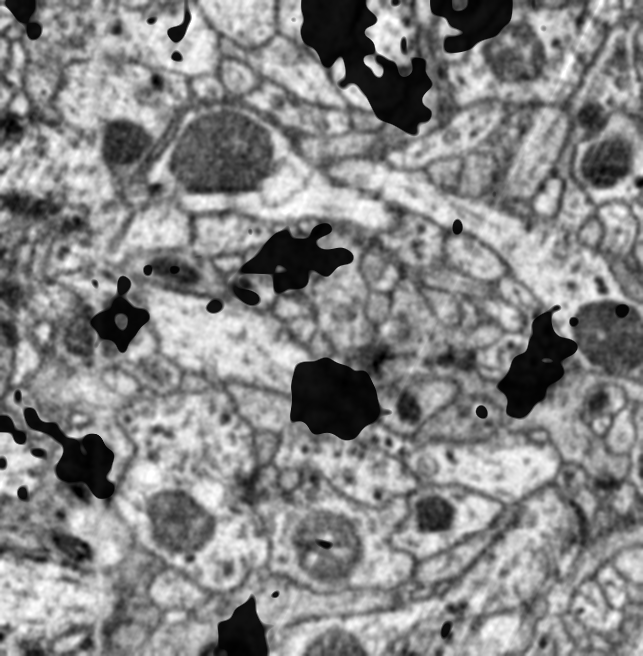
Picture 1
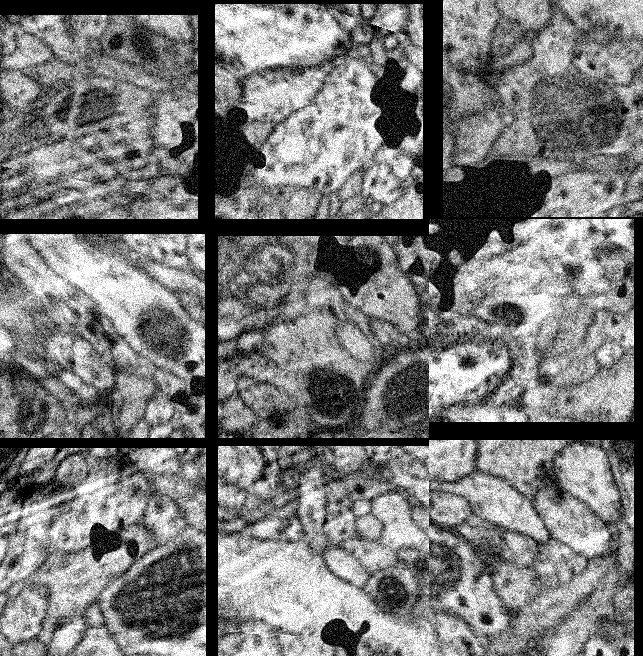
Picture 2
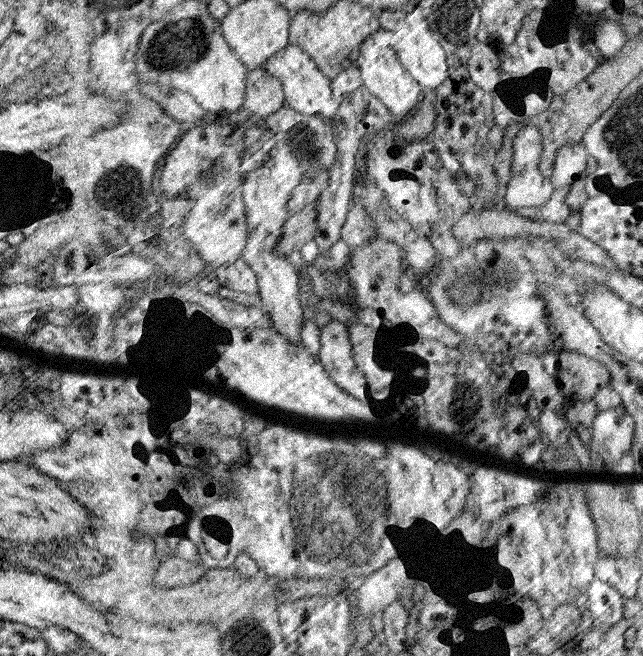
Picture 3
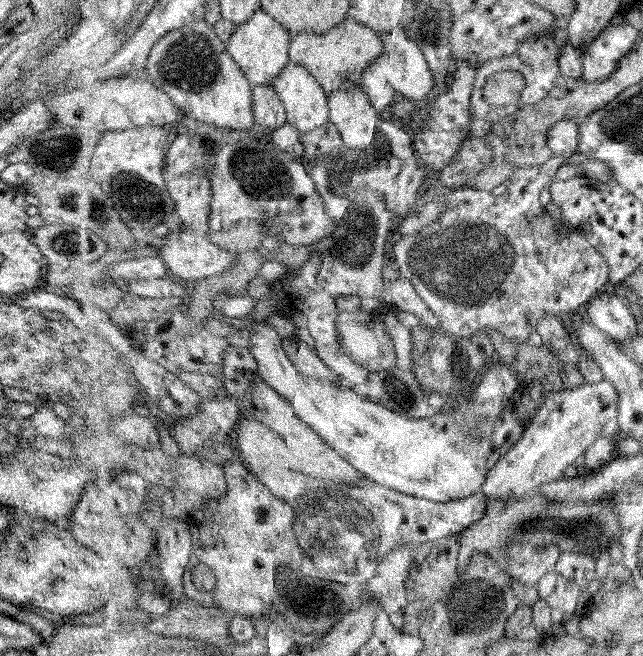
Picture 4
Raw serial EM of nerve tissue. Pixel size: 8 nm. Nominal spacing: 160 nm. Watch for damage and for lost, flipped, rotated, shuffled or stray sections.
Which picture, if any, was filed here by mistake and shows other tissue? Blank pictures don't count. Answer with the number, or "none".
none

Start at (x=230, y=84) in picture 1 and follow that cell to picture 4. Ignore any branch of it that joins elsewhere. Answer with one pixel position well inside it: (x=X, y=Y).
(x=269, y=110)

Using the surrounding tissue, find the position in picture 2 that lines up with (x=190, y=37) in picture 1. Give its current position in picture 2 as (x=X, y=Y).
(x=376, y=280)

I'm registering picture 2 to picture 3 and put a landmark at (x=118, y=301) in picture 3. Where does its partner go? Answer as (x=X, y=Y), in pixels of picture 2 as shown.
(x=93, y=83)

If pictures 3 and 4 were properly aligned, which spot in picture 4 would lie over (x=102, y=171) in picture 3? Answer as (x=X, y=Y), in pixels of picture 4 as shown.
(x=105, y=163)

